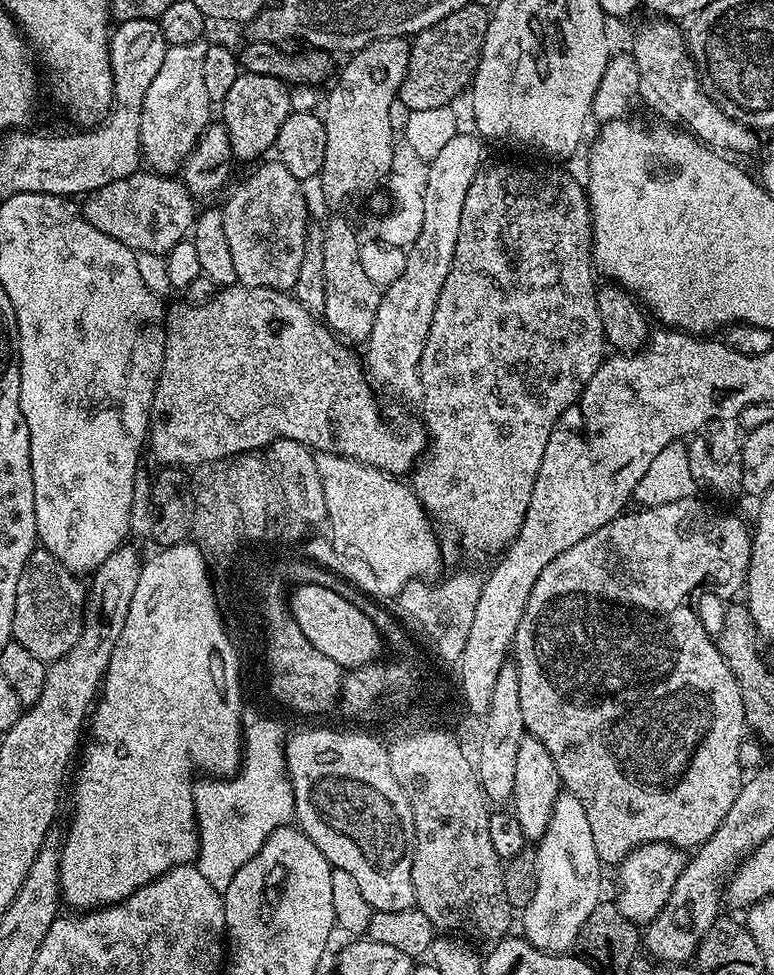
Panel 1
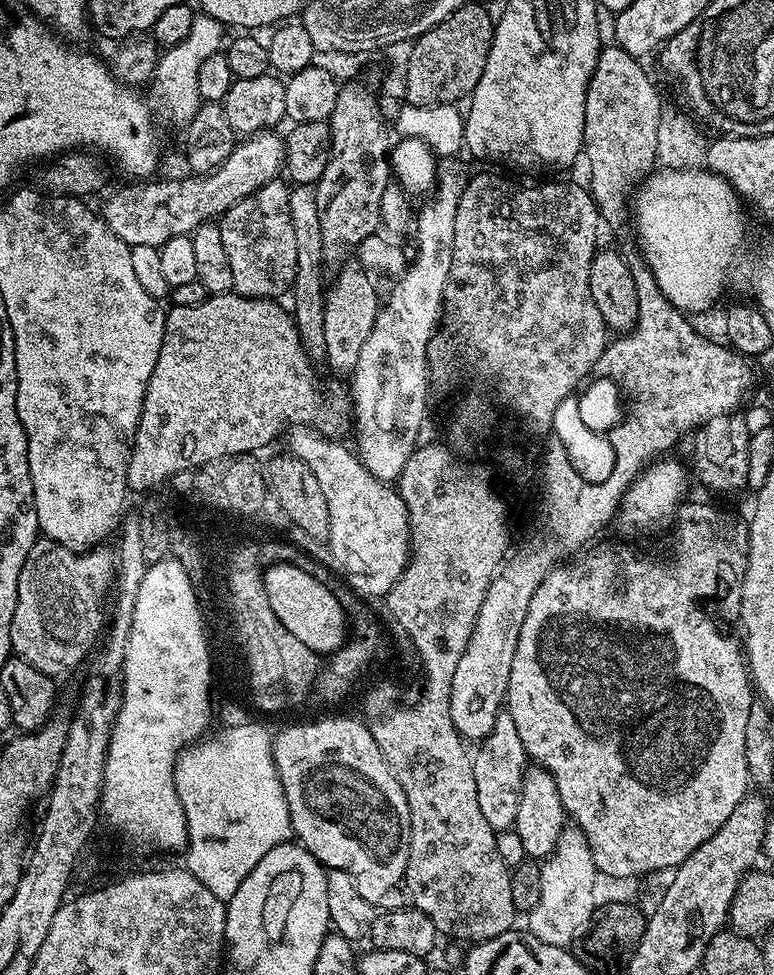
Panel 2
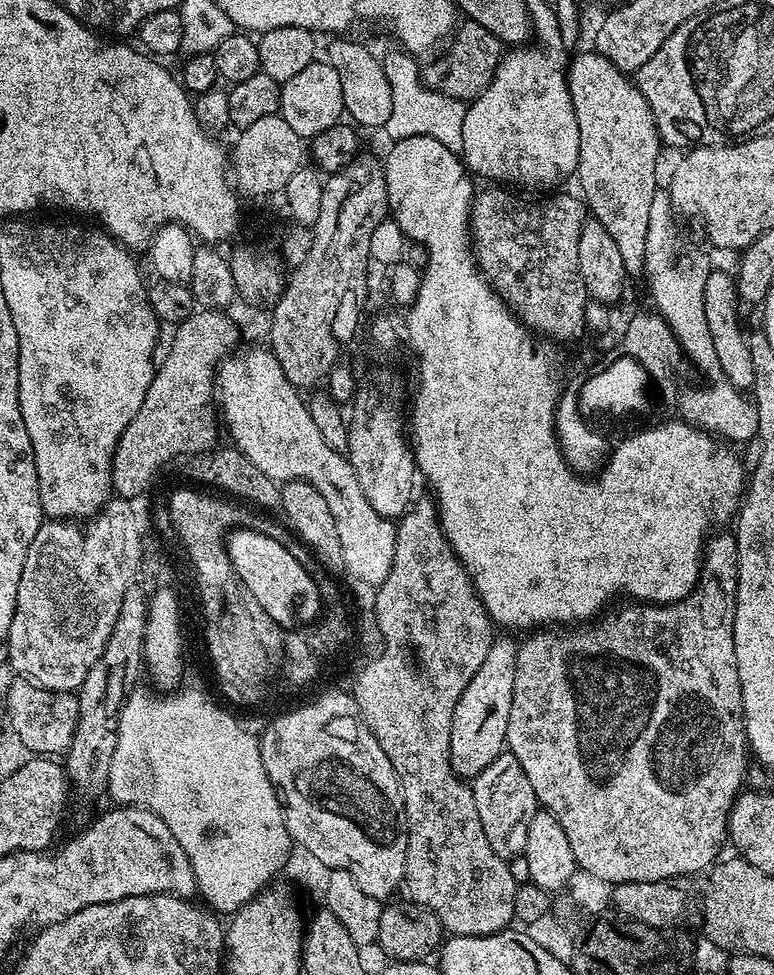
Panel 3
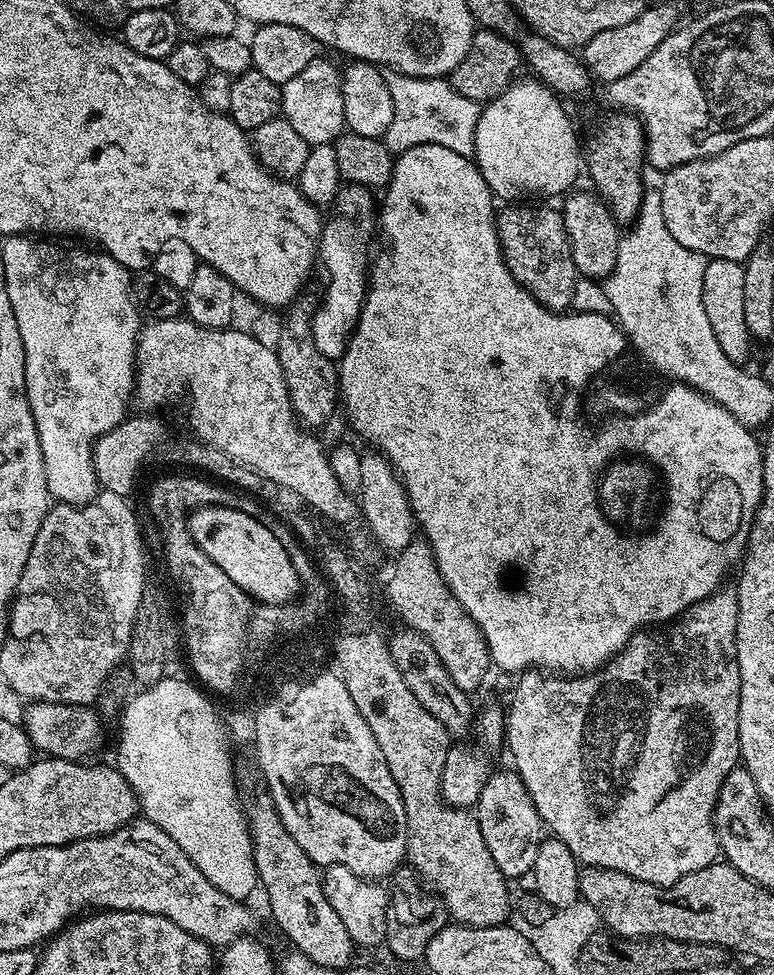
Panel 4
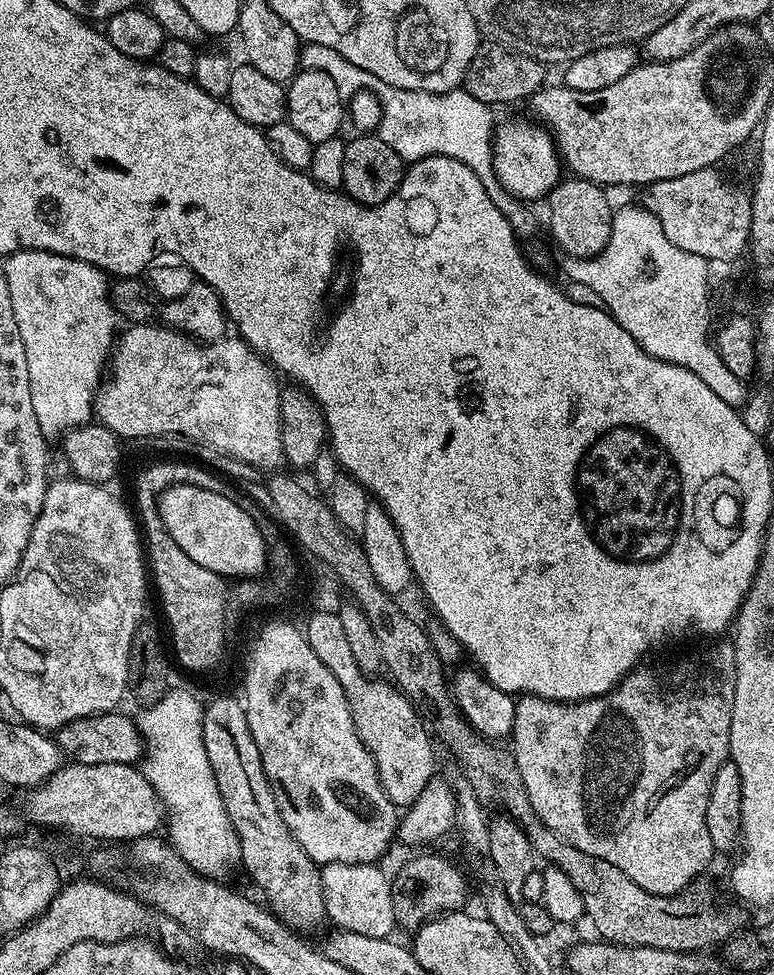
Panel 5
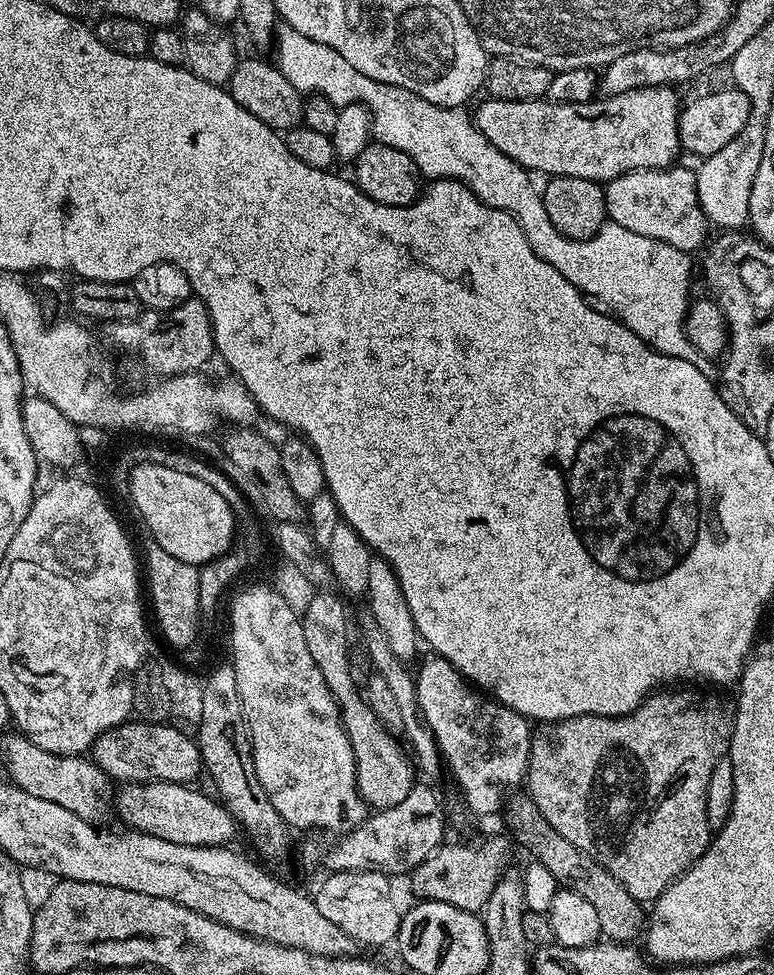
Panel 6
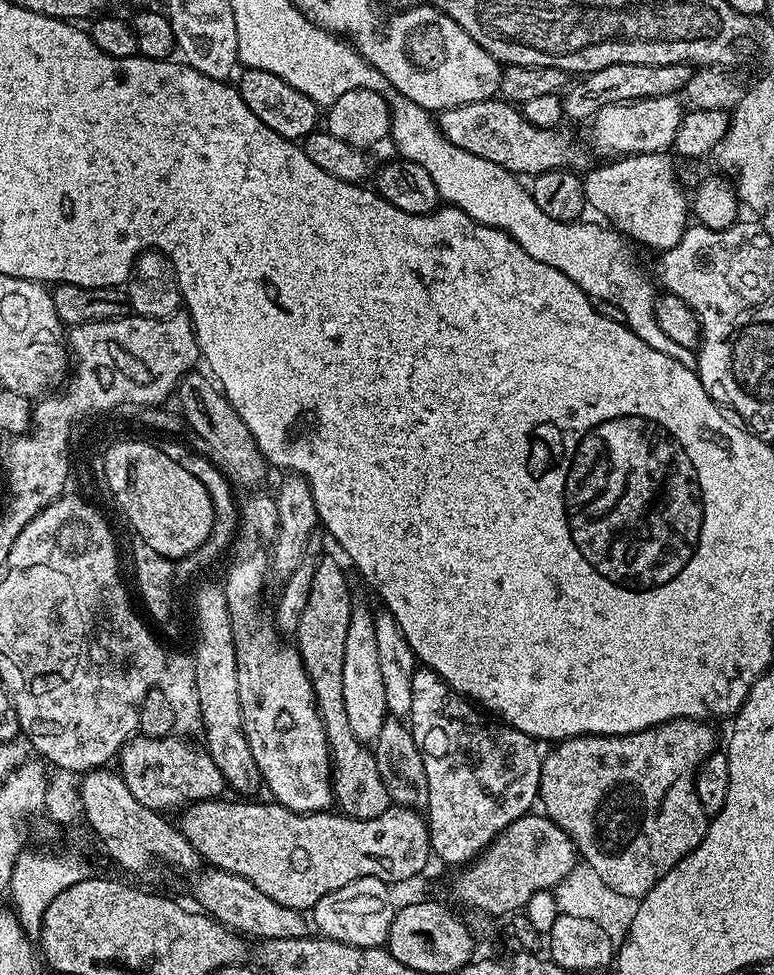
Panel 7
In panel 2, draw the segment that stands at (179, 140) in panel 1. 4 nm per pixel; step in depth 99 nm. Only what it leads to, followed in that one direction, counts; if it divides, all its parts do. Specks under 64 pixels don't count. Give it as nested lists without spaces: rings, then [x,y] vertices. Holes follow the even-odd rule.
[[[197,14],[194,26],[190,26],[190,34],[186,34],[186,38],[178,42],[178,46],[163,49],[159,53],[150,81],[150,107],[161,125],[169,124],[172,128],[187,129],[202,103],[198,94],[198,70],[202,67],[202,62],[210,58],[210,54],[221,51],[226,40],[224,32],[226,33],[225,25],[218,23],[213,16]]]

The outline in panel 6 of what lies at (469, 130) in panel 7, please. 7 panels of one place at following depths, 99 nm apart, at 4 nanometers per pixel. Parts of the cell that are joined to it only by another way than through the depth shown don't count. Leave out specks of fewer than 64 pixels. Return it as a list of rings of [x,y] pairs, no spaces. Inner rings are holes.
[[[639,88],[626,94],[593,98],[581,104],[556,104],[541,98],[538,100],[493,100],[484,101],[474,111],[476,129],[514,162],[518,162],[529,173],[545,172],[545,177],[569,176],[586,178],[597,182],[607,182],[627,172],[637,172],[647,168],[670,168],[677,163],[676,155],[681,155],[679,140],[679,116],[682,100],[676,97],[677,89]]]

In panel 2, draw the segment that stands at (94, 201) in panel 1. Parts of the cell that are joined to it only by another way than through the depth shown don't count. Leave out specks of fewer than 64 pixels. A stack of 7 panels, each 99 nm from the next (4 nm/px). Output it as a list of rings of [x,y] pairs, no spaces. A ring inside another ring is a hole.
[[[269,130],[241,139],[234,151],[226,158],[226,162],[222,162],[222,166],[218,166],[203,178],[192,178],[196,180],[148,178],[143,182],[128,182],[125,188],[118,189],[105,202],[102,209],[104,221],[110,226],[110,230],[114,230],[114,234],[118,234],[118,238],[122,238],[122,242],[126,242],[129,246],[145,244],[152,250],[159,250],[163,244],[170,242],[170,238],[191,234],[199,224],[207,224],[213,218],[223,216],[227,208],[242,202],[242,198],[254,194],[254,190],[266,186],[266,182],[275,180],[281,175],[284,168],[284,136],[278,133],[279,131]]]

